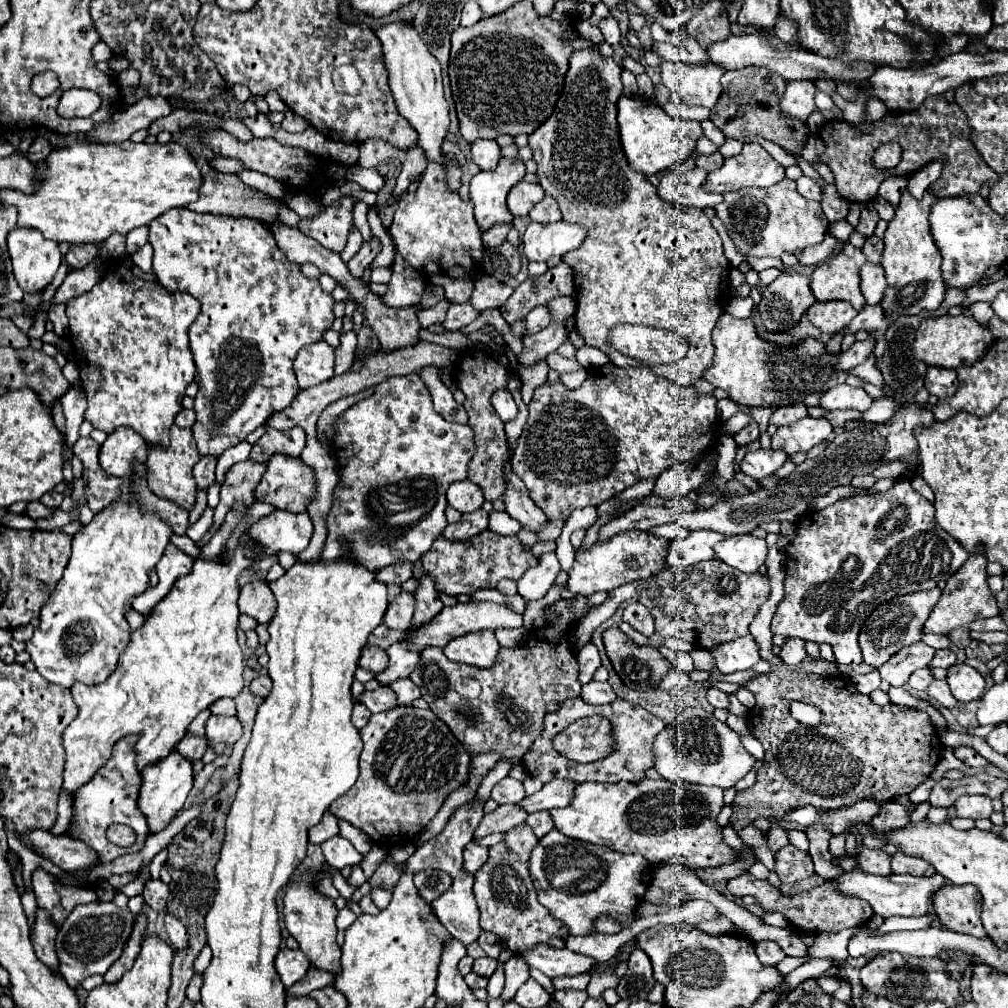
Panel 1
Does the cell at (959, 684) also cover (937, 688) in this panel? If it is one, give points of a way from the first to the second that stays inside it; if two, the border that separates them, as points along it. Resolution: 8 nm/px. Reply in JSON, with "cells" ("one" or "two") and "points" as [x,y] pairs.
{"cells":"two","points":[[945,680],[946,683],[948,683],[949,685],[951,694],[954,696],[954,699],[957,699],[959,702],[961,702],[961,704]]}

